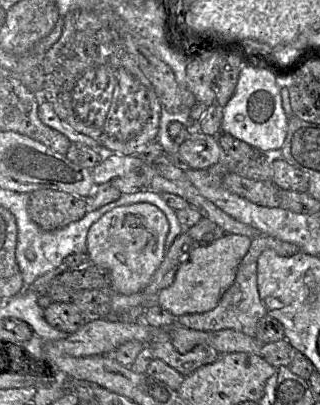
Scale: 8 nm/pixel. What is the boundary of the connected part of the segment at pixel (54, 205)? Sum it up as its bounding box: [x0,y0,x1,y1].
[28,189,87,231]

